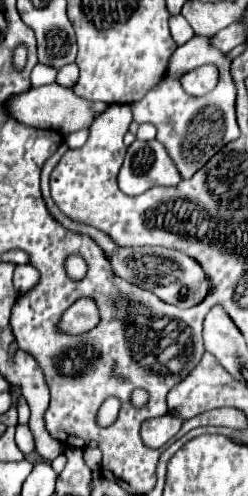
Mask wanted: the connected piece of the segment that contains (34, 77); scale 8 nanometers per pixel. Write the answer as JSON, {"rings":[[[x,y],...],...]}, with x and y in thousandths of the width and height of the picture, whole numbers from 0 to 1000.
{"rings":[[[173,131],[173,139],[133,139],[133,147],[125,147],[125,167],[133,167],[133,175],[190,171],[190,167],[214,167],[214,163],[222,163],[222,151],[230,151],[230,139],[222,139],[222,135]]]}

